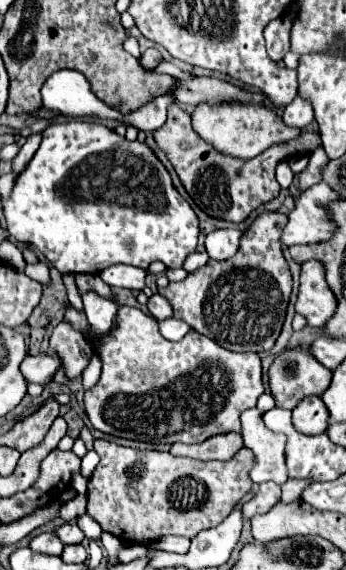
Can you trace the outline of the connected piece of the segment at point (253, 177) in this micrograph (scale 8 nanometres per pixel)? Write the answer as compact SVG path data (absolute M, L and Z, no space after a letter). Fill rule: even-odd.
M177 104L169 106L167 120L161 128L153 132L155 142L161 150L165 150L167 158L171 160L175 172L179 174L185 190L195 200L195 204L213 218L223 218L231 222L243 222L255 208L269 202L279 194L279 184L275 180L275 166L281 160L311 154L319 144L319 134L315 132L303 132L297 140L275 144L261 152L259 156L251 160L239 160L225 154L219 154L213 146L209 146L205 140L195 136L195 130L191 128L191 116L181 110Z

